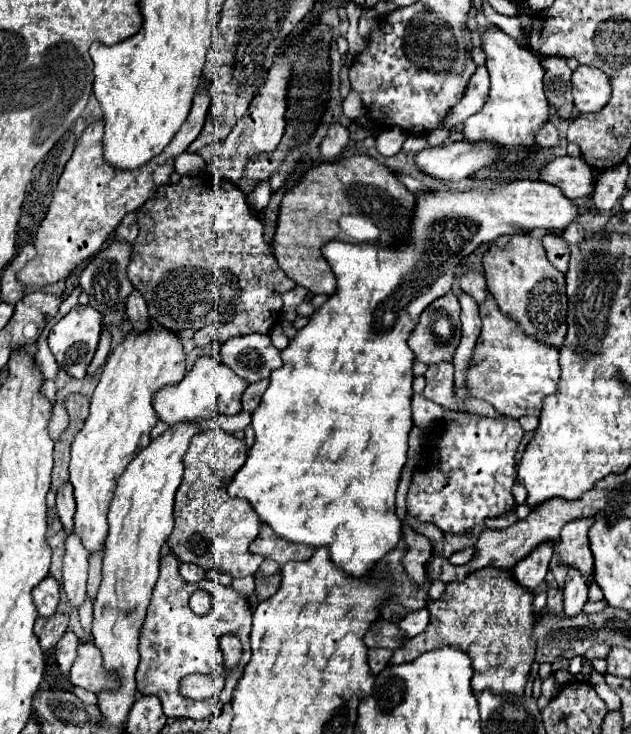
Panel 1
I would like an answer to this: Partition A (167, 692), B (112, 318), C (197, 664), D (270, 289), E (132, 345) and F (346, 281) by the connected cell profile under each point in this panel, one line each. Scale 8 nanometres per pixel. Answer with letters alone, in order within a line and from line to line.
A C
B
D
E
F

